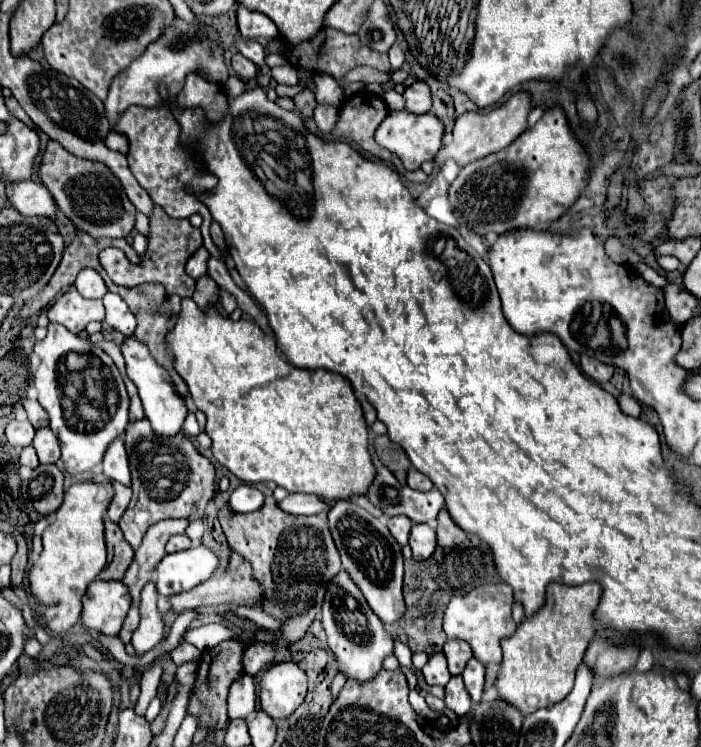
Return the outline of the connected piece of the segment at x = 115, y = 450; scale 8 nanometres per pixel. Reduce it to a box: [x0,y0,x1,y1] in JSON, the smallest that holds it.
[103,439,131,485]

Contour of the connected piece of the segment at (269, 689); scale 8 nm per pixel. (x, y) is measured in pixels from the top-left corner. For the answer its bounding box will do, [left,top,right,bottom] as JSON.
[259,661,307,719]

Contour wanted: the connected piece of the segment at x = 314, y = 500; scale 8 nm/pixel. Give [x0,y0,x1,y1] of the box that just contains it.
[277,493,329,515]

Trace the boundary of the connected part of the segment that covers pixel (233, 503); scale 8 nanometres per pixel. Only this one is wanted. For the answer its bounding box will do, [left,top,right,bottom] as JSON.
[229,485,265,513]

